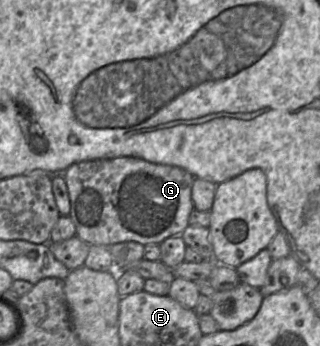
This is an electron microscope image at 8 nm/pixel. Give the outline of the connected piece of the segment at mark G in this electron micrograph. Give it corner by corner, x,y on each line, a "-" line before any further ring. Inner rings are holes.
118,157
74,163
63,174
76,236
90,246
125,241
160,244
168,237
180,236
189,225
195,177
181,167

